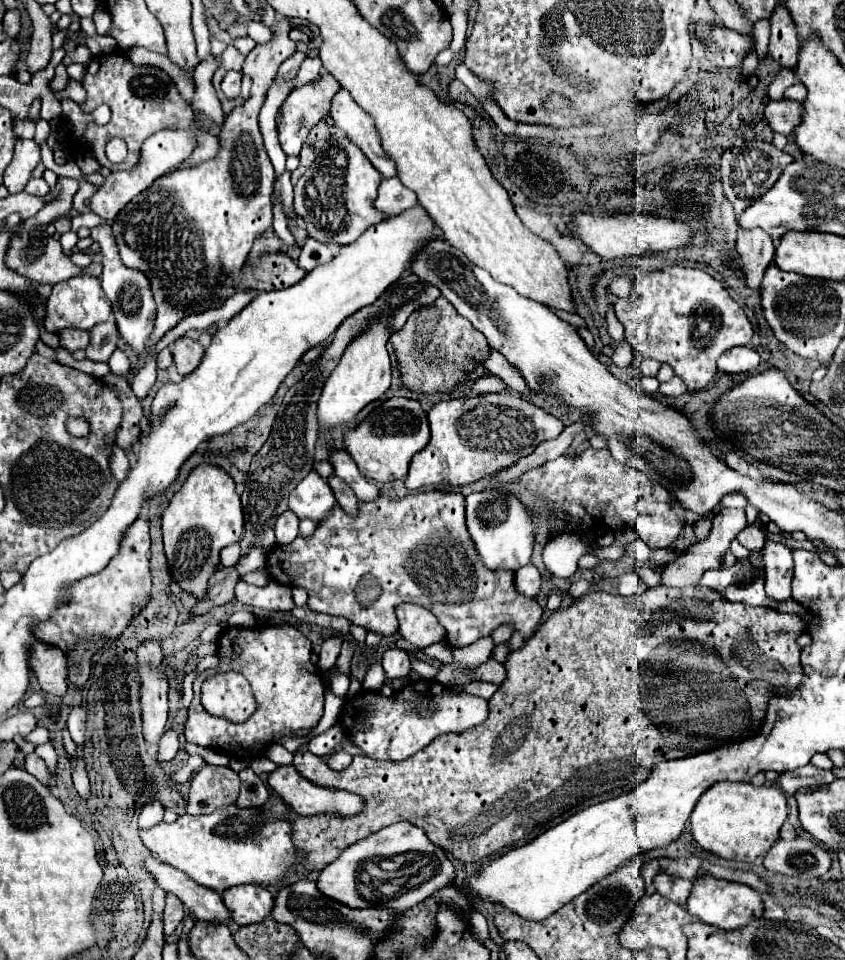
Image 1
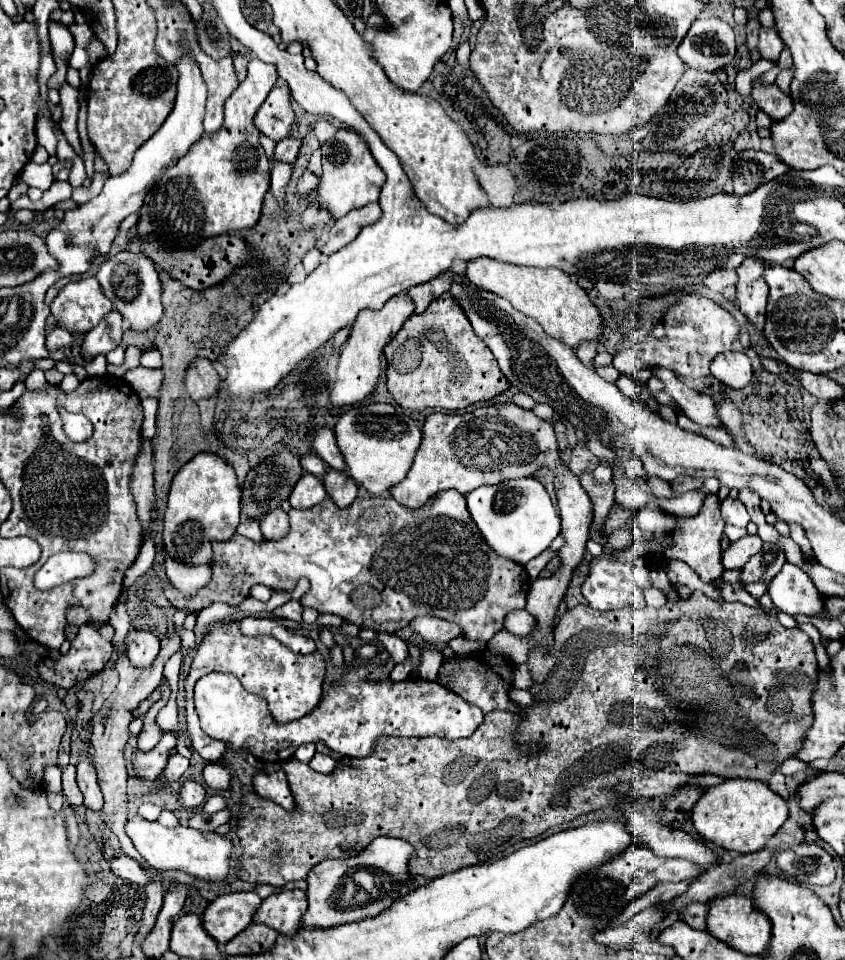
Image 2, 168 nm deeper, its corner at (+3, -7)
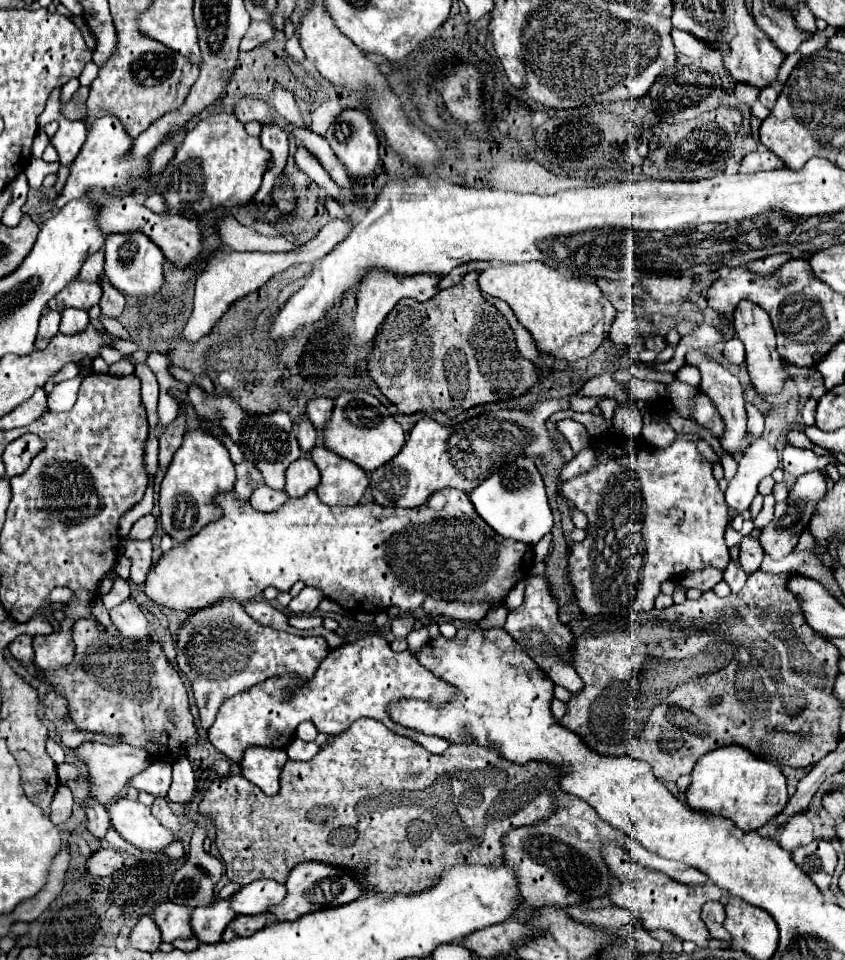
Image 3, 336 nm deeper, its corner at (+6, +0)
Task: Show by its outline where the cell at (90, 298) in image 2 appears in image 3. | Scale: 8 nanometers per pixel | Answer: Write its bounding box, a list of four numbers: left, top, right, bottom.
[48,281,102,311]

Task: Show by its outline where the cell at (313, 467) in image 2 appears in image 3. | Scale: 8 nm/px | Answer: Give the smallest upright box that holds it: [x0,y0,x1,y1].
[296,417,318,453]

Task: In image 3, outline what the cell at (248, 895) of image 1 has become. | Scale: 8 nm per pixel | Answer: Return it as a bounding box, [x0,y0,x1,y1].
[190,897,236,943]

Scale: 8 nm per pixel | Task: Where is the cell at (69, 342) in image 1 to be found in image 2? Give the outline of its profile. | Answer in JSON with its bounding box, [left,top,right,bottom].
[45,326,71,352]

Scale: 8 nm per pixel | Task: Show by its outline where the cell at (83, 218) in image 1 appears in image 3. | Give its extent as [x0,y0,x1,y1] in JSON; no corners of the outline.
[144,193,166,213]

